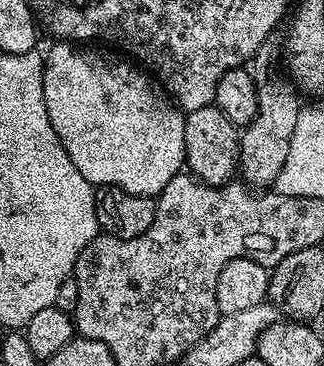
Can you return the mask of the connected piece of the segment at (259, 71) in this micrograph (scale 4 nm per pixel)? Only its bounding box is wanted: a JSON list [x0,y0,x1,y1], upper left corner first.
[238,48,302,190]

